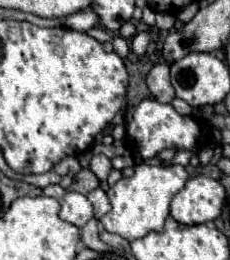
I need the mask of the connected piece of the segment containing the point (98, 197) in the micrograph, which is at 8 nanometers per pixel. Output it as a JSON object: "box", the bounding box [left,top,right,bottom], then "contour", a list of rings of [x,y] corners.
{"box":[87,187,111,221],"contour":[[[99,187],[99,189],[95,189],[95,191],[91,191],[89,195],[87,195],[87,199],[93,203],[93,207],[95,207],[95,219],[99,221],[105,213],[109,213],[111,211],[111,203],[109,203],[109,199],[107,199],[107,195],[105,195],[105,191]]]}

